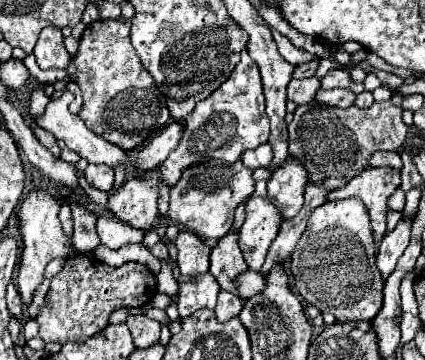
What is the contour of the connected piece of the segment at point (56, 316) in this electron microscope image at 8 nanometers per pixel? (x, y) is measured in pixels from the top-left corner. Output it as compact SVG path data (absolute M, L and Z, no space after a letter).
M70 255L62 271L52 279L48 289L48 301L52 307L42 307L36 321L40 323L40 337L48 341L82 343L108 327L108 319L116 309L142 307L156 293L156 277L142 263L124 263L122 267L110 267L100 263L92 255Z

